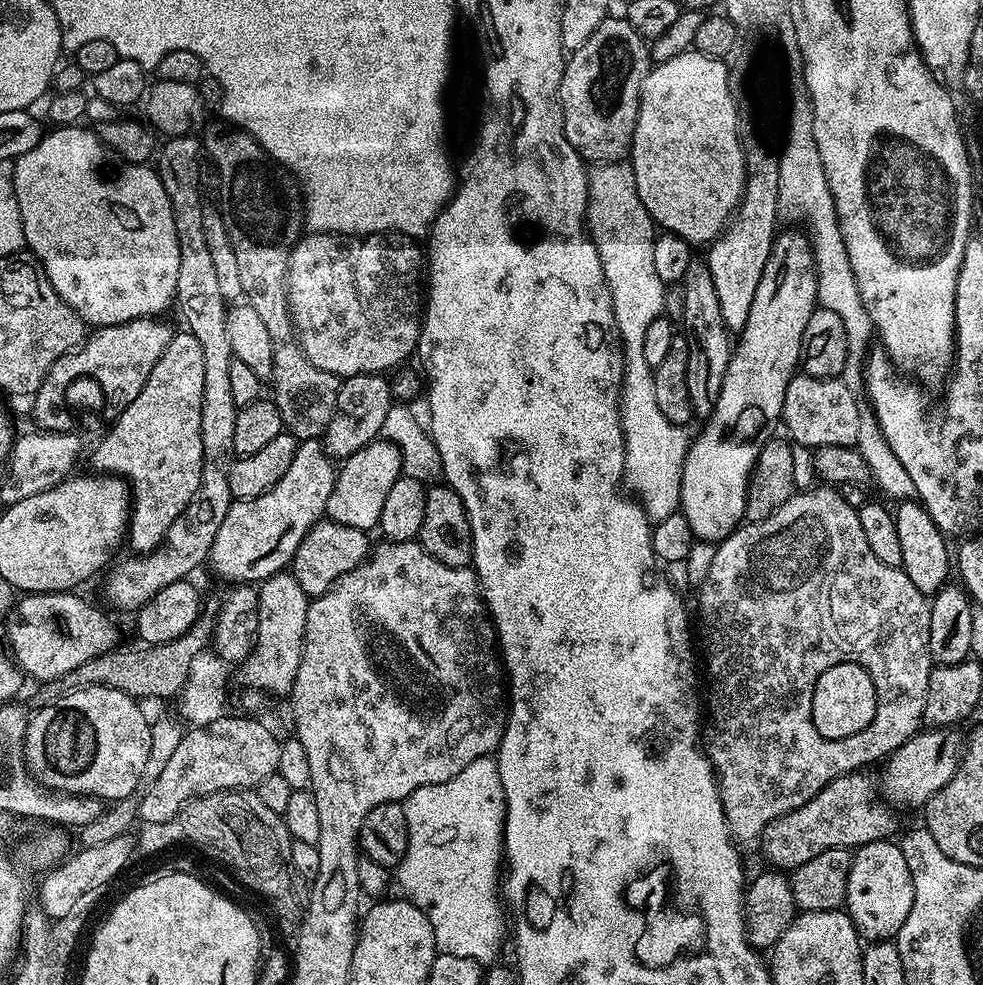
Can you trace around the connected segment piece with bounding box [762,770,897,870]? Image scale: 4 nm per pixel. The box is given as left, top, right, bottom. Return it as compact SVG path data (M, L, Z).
M859 770L834 778L810 802L771 820L762 833L764 856L772 863L769 865L776 870L791 870L810 862L822 850L855 850L862 844L895 837L897 813L882 799L877 781L867 774Z

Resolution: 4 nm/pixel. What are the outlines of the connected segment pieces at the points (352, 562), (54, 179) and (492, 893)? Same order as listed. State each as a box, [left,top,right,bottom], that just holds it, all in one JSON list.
[[290,518,370,598],[12,126,178,328],[394,756,506,966]]

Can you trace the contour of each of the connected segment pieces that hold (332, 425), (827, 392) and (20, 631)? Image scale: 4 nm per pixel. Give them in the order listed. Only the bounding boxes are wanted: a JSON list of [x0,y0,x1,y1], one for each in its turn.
[[322,374,394,458],[780,374,862,450],[4,591,117,682]]

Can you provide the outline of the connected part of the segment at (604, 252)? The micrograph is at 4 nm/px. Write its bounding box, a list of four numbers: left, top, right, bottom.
[588,162,690,522]

